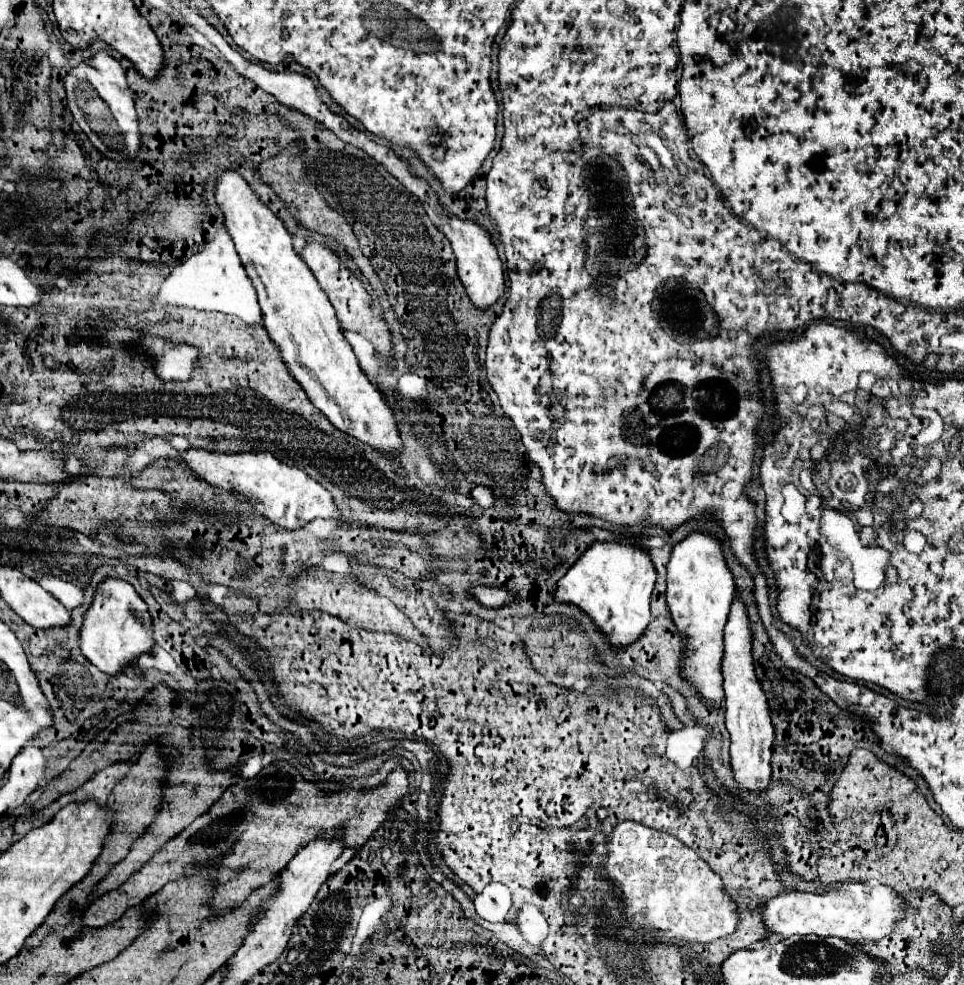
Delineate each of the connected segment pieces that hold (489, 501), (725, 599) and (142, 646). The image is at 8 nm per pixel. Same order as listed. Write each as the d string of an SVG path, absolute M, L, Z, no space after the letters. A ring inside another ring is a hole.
M475 486L475 488L471 490L471 496L473 496L473 500L475 500L479 506L483 506L483 508L489 508L489 506L495 504L495 494L493 494L493 490L491 490L489 486Z
M691 532L673 546L671 560L667 564L667 604L679 632L687 636L687 658L683 658L681 674L715 706L721 706L723 700L723 626L727 622L733 594L735 580L725 562L723 542L717 536L707 532Z
M105 578L97 584L93 602L83 614L83 624L79 630L79 650L93 662L101 672L115 676L125 664L131 664L133 658L151 652L153 630L149 608L139 596L139 592L127 580Z

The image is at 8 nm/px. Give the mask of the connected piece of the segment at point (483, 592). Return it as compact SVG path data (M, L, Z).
M477 586L477 588L471 588L469 594L479 600L483 606L487 608L497 608L497 606L503 606L507 602L513 600L513 594L501 590L501 588L485 588L485 586Z

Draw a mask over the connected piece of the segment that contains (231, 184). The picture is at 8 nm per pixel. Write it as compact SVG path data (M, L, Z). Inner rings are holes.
M223 168L221 174L215 180L215 202L219 210L225 216L225 226L229 236L235 242L237 254L241 256L241 262L257 290L259 306L263 310L263 324L271 336L271 340L279 346L283 360L287 362L287 368L291 376L303 386L311 402L333 422L335 428L359 438L361 442L387 452L391 456L397 456L403 448L403 442L399 438L397 422L393 418L391 408L387 406L383 394L369 382L367 374L363 372L351 344L345 340L345 336L339 330L335 310L331 302L327 300L327 294L323 294L321 286L317 284L315 276L307 268L307 264L301 260L301 256L293 250L291 236L283 222L261 202L257 192L247 184L247 180L239 174L235 168Z

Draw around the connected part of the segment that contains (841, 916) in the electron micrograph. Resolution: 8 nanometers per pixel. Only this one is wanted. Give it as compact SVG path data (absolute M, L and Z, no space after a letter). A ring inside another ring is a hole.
M847 882L825 892L789 892L775 896L767 900L767 906L763 908L763 922L777 938L787 938L793 934L815 934L823 938L837 936L851 942L871 942L893 934L907 910L909 902L905 896L897 894L891 886Z

